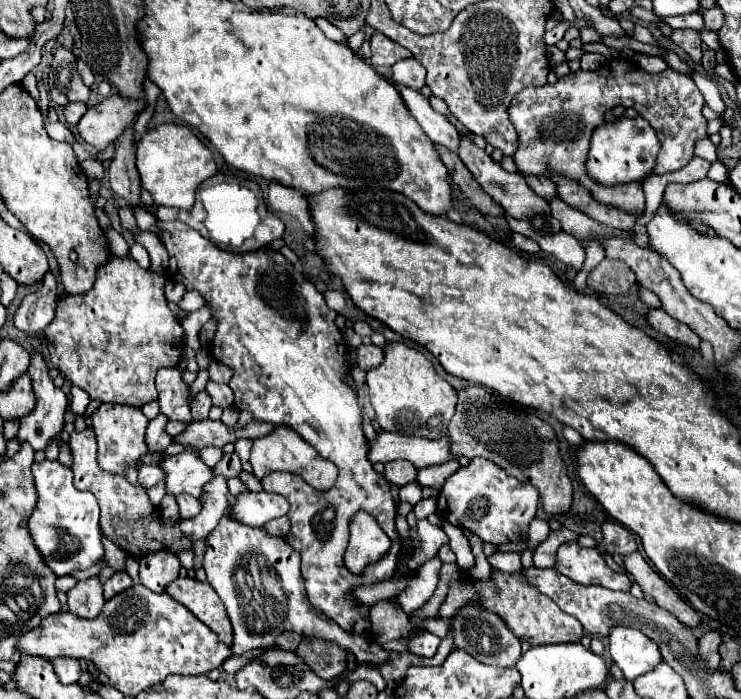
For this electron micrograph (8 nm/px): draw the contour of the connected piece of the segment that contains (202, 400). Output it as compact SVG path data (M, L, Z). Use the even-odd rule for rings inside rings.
M200 391L200 393L194 397L194 401L190 403L190 407L192 407L192 417L194 417L196 421L208 419L208 411L210 411L210 407L212 407L212 399L210 399L210 395L208 395L206 391Z

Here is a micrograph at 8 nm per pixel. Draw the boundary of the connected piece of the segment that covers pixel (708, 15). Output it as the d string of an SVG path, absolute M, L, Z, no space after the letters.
M718 7L706 9L702 17L704 17L704 27L706 27L708 31L718 31L718 29L720 29L720 25L724 23L724 17L722 17L722 13L720 13L720 9L718 9Z

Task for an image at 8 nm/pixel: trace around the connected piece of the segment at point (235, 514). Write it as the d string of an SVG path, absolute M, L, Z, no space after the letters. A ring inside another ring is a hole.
M244 491L230 497L230 517L250 527L264 527L268 521L288 513L288 501L282 495L266 491Z

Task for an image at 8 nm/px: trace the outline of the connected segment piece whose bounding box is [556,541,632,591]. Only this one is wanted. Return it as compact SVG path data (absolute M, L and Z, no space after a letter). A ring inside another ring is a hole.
M576 541L558 549L556 571L582 585L602 585L612 591L630 591L632 587L632 579L628 575L614 573L596 547L584 549Z

